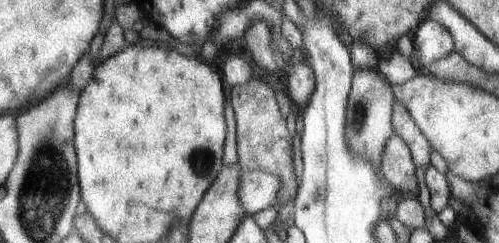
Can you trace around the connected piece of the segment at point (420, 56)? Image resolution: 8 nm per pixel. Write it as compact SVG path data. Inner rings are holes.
M426 19L413 35L415 57L429 68L434 62L457 50L454 40L452 34L438 21Z

